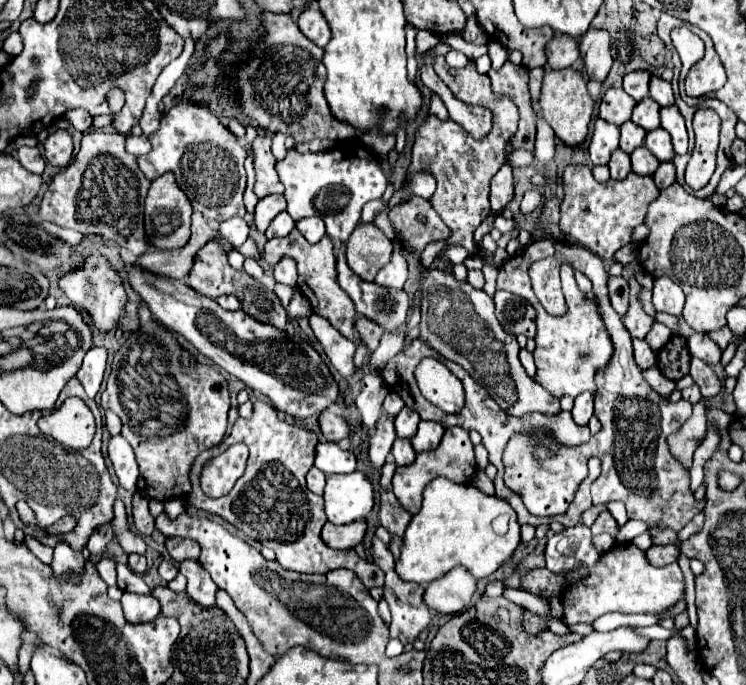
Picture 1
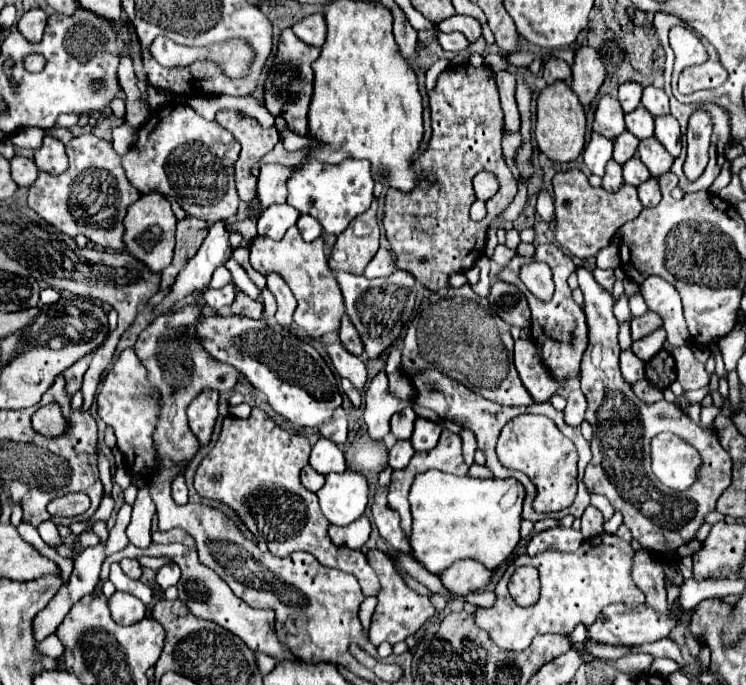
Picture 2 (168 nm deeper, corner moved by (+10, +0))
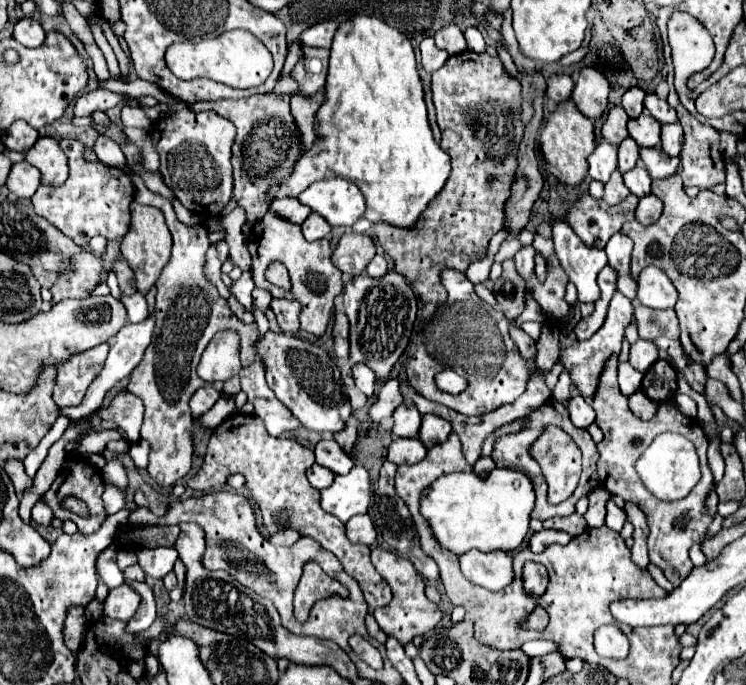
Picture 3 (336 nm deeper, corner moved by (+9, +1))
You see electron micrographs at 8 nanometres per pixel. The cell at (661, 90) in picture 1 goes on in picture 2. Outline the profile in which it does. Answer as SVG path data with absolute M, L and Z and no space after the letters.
M646 86L642 92L642 104L644 108L652 114L652 116L662 116L668 114L668 96L664 90L654 88L654 86Z

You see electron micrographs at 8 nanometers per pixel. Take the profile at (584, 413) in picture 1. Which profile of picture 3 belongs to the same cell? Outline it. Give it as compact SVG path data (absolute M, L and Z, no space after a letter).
M579 395L579 397L573 397L567 409L569 409L571 421L573 421L575 427L587 429L587 427L595 421L595 411L593 411L593 407L591 407L581 395Z

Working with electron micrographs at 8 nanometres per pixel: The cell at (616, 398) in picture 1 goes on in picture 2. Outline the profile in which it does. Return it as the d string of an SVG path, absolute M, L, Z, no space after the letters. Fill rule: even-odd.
M578 266L576 274L584 294L584 314L590 338L582 358L580 384L588 400L586 420L594 428L590 442L592 460L584 472L584 486L590 494L602 494L610 500L614 510L624 516L624 524L630 528L634 540L640 542L642 548L672 560L674 548L694 538L694 532L704 522L704 516L716 508L718 496L730 486L730 454L718 444L718 436L714 436L714 432L702 430L676 404L666 400L646 404L632 392L632 386L622 378L618 364L620 346L618 320L612 314L614 298L594 280L588 268ZM660 432L674 432L700 452L700 476L686 492L674 492L662 486L662 482L650 470L650 440Z

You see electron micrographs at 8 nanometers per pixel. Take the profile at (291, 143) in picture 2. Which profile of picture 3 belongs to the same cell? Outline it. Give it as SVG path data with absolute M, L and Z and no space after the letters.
M296 40L288 50L284 67L281 71L281 75L279 79L289 74L293 70L296 63L302 58L302 56L303 56L303 53L301 49L301 43L299 42L299 40Z

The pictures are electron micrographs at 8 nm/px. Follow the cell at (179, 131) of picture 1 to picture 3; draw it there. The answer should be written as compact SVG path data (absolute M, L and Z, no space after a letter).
M191 109L179 111L179 115L171 115L171 119L163 119L163 123L153 125L155 147L159 147L161 155L161 177L165 185L177 195L177 199L199 217L219 217L223 207L233 197L233 177L231 177L231 145L235 139L235 125L225 117L205 111L195 115Z

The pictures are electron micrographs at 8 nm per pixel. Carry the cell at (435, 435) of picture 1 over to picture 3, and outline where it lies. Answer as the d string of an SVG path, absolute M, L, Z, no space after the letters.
M423 415L423 425L419 431L419 439L427 449L437 443L443 443L451 433L451 423L439 415Z

